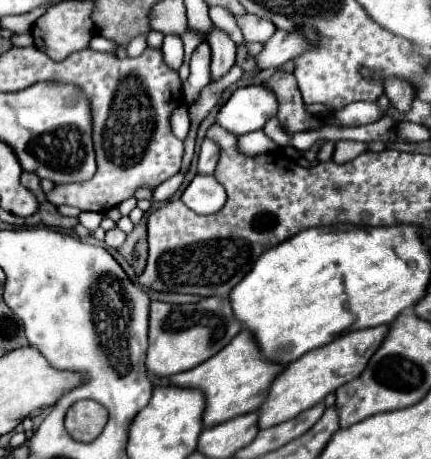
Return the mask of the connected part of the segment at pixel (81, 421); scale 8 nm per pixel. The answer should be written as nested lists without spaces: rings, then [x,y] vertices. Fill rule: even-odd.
[[[77,401],[65,417],[65,429],[75,441],[93,441],[107,423],[107,411],[97,401]]]

